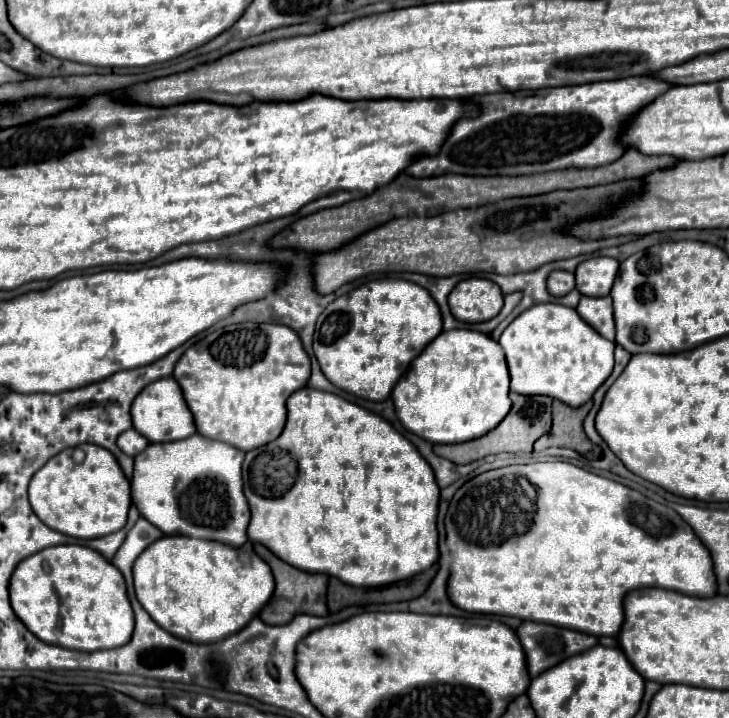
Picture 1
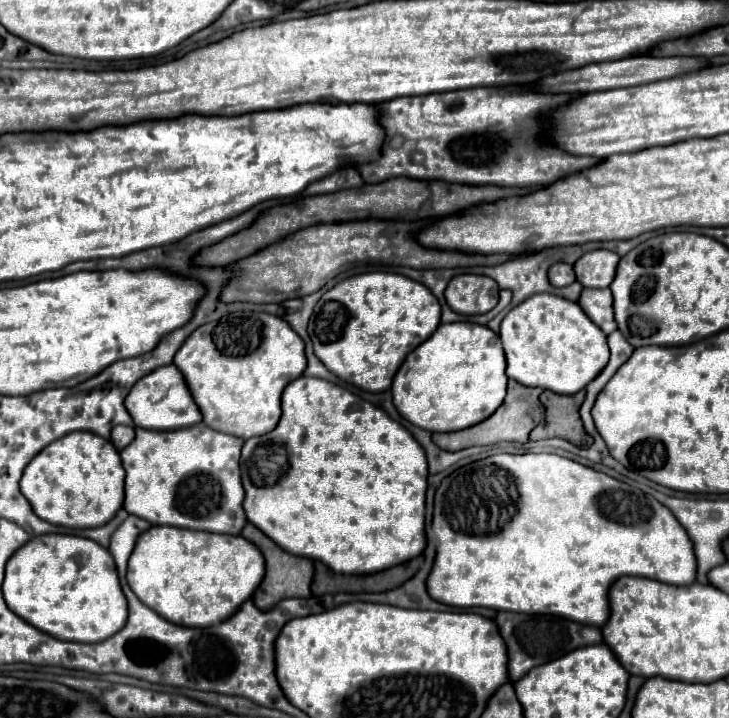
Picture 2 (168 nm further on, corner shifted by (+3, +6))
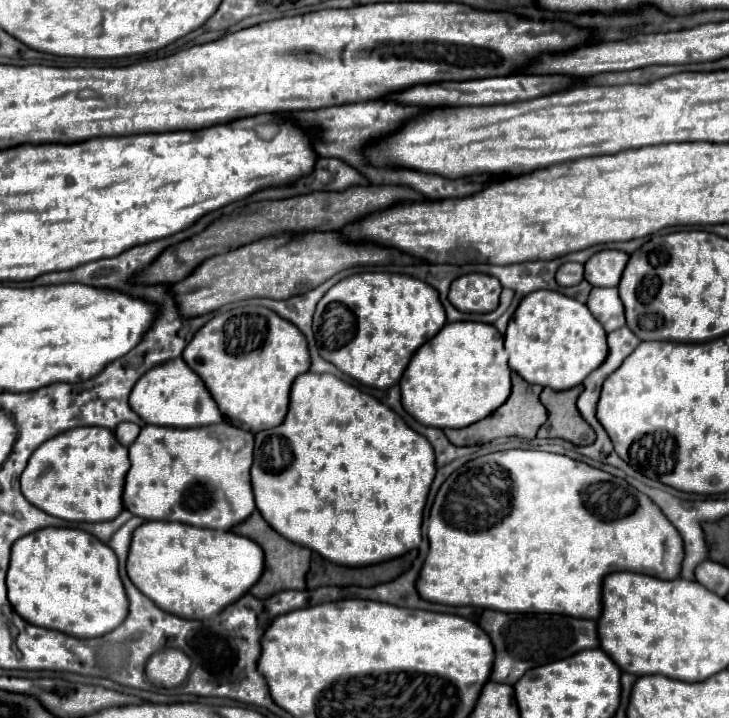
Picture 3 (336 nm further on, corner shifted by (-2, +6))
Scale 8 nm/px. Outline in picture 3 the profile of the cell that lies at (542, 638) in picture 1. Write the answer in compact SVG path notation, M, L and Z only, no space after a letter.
M484 611L478 623L490 635L496 649L494 669L490 675L490 681L496 681L496 683L514 685L528 669L566 659L582 649L596 649L600 645L596 621L590 621L590 619Z

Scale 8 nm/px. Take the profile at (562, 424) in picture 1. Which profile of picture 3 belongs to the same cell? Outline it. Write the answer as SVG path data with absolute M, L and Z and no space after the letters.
M582 385L572 387L568 391L554 391L554 389L542 391L540 401L548 409L548 421L540 427L538 437L548 437L548 439L558 437L574 445L588 445L596 441L594 429L578 413L576 407L578 393L582 393Z

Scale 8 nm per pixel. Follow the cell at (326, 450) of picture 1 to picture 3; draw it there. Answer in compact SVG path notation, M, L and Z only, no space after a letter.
M304 373L292 385L290 411L288 411L284 423L274 429L256 433L254 463L252 463L250 475L252 475L252 491L254 491L256 509L262 513L266 523L276 533L280 533L284 539L288 539L296 545L302 545L302 547L308 547L308 549L320 553L324 559L328 559L336 565L366 567L366 565L376 565L376 563L396 559L396 557L400 557L420 545L420 541L422 541L422 513L424 513L424 505L426 505L426 497L428 497L432 479L436 475L436 467L434 467L434 449L430 447L426 437L412 431L404 423L404 419L400 415L396 415L390 407L382 405L380 401L376 401L368 393L358 391L356 387L344 383L342 379L338 379L330 373L322 373L322 375Z

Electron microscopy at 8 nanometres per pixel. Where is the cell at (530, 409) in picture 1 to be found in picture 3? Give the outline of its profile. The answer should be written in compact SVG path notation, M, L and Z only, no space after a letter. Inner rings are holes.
M512 373L512 395L508 397L508 401L502 407L498 407L498 411L494 411L488 419L482 419L482 421L470 425L466 429L446 429L444 433L450 439L450 443L454 443L458 447L480 445L480 443L488 443L488 441L498 439L498 437L526 437L526 439L534 439L538 427L548 417L544 405L538 399L540 393L542 393L542 387L530 385L522 377L518 377L518 373ZM496 433L504 433L504 435L496 435Z

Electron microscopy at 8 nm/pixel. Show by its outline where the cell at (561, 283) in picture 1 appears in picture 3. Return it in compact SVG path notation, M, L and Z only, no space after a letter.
M564 263L556 273L556 281L562 287L578 285L582 279L584 279L584 265L580 263Z

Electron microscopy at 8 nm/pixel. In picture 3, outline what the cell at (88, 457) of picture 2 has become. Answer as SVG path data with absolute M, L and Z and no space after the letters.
M76 427L40 445L22 477L22 495L54 517L78 523L110 521L120 515L124 477L130 469L128 449L120 445L112 431L104 427Z

